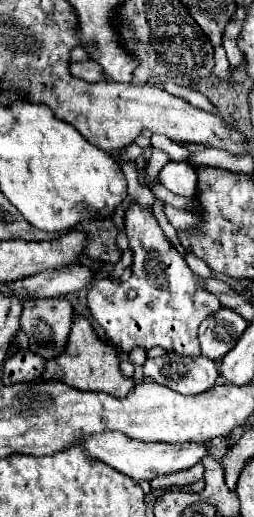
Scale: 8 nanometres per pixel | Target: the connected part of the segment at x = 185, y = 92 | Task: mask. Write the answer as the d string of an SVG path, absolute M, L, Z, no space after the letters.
M173 81L159 83L159 87L165 89L165 91L169 91L169 93L173 93L173 95L179 95L179 97L187 99L194 107L215 113L213 103L207 97L204 97L201 93L197 93L197 91L193 91L193 89L189 89L189 87L181 87L181 85L173 83Z

